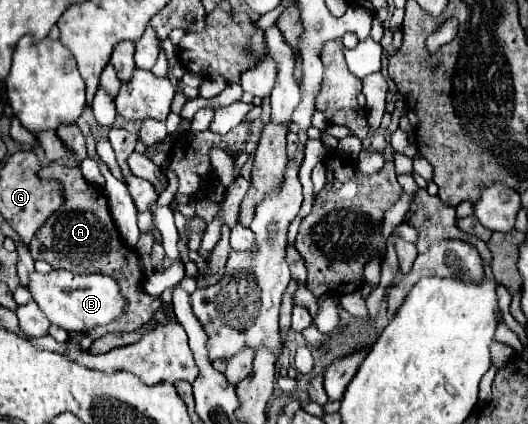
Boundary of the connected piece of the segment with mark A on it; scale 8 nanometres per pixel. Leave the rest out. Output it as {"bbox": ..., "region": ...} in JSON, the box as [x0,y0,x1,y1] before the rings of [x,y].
{"bbox":[29,163,161,339],"region":[[[52,163],[48,167],[42,168],[37,173],[41,179],[59,179],[65,185],[65,203],[63,207],[47,219],[47,223],[39,229],[39,233],[35,233],[29,249],[33,259],[41,259],[47,261],[53,269],[67,269],[71,273],[105,273],[111,275],[113,279],[117,279],[117,283],[121,285],[123,297],[127,297],[127,315],[119,317],[117,321],[105,325],[105,327],[95,327],[91,333],[91,339],[101,337],[103,333],[109,331],[135,331],[139,329],[139,325],[147,323],[149,317],[155,315],[155,309],[159,309],[161,301],[157,297],[151,297],[145,293],[143,289],[143,271],[139,269],[139,253],[137,249],[129,247],[111,217],[109,205],[107,205],[107,197],[97,189],[97,185],[89,183],[83,179],[81,169],[69,169],[69,167],[61,167],[57,163]]]}

